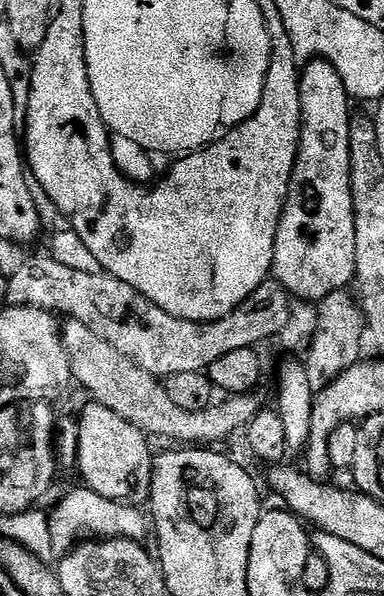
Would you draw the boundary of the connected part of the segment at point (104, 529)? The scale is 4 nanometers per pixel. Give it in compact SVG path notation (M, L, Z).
M76 490L64 494L56 505L49 511L49 526L52 539L52 556L64 557L81 541L84 535L96 538L128 538L132 541L143 541L150 530L149 519L139 511L139 507L132 504L106 501L92 496L80 498Z

